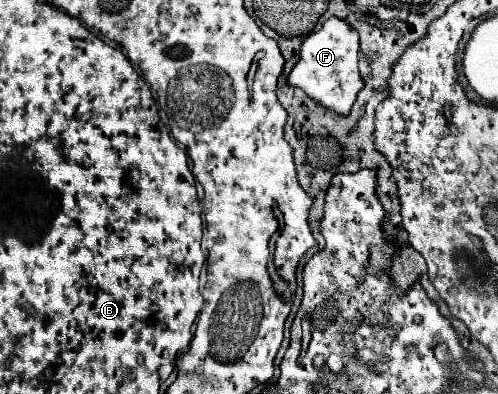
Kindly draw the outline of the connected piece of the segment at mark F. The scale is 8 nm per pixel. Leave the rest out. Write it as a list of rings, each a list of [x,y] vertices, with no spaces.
[[[338,17],[328,19],[320,31],[304,39],[300,61],[290,71],[288,85],[300,87],[302,91],[306,91],[310,99],[318,101],[320,105],[340,115],[348,115],[356,101],[358,91],[364,87],[364,81],[358,71],[358,49],[360,49],[358,33]]]

